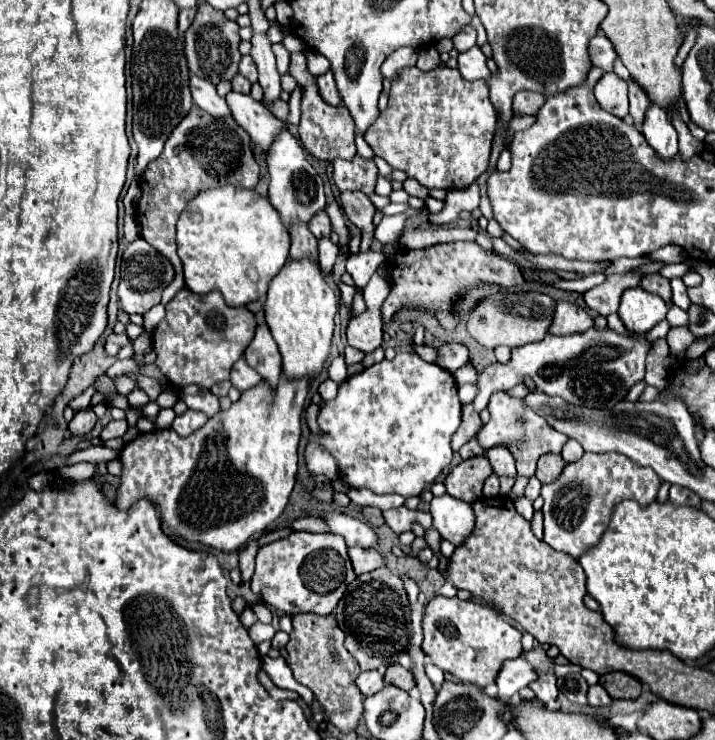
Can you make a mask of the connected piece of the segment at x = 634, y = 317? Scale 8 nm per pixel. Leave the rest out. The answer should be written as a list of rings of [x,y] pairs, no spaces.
[[[628,288],[622,294],[618,316],[626,324],[630,332],[640,332],[646,334],[650,328],[654,328],[660,320],[666,318],[668,304],[660,298],[654,296],[652,292],[638,288]]]

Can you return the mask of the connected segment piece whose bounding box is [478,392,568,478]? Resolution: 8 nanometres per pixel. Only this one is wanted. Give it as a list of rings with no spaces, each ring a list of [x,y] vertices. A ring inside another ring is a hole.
[[[496,392],[492,396],[492,402],[488,404],[488,410],[490,410],[490,422],[478,432],[478,442],[484,450],[498,444],[508,446],[516,458],[518,476],[526,476],[526,478],[534,476],[536,460],[546,452],[560,452],[564,442],[568,440],[568,436],[556,432],[552,426],[548,426],[548,422],[542,416],[538,416],[528,406],[524,406],[520,398],[510,398],[506,392]]]

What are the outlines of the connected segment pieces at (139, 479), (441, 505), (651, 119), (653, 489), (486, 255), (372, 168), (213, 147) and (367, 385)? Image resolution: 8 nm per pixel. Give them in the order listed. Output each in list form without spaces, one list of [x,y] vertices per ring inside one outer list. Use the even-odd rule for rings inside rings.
[[[284,372],[276,388],[268,380],[258,382],[254,388],[242,392],[240,400],[228,410],[220,410],[198,432],[182,438],[172,428],[152,430],[128,442],[120,454],[124,464],[122,482],[118,486],[116,506],[128,508],[140,498],[148,498],[160,510],[164,522],[188,542],[232,552],[242,548],[250,536],[264,532],[286,508],[298,470],[298,440],[300,440],[300,414],[310,388],[310,376],[302,380],[286,380]]]
[[[448,494],[430,502],[430,514],[434,518],[434,528],[440,532],[440,536],[452,542],[456,548],[462,546],[466,542],[466,536],[474,530],[472,504],[452,498]]]
[[[652,104],[646,112],[642,134],[648,140],[648,144],[654,148],[654,152],[658,154],[660,160],[668,162],[674,158],[674,154],[678,154],[676,130],[674,130],[672,122],[668,120],[668,114],[662,108],[658,108],[656,104]]]
[[[584,452],[578,462],[566,464],[554,482],[542,486],[544,542],[578,560],[582,552],[600,540],[618,502],[630,498],[638,500],[642,506],[648,506],[656,500],[660,482],[662,478],[658,478],[652,468],[638,466],[622,454]]]
[[[452,242],[452,244],[434,244],[424,250],[402,250],[394,260],[394,274],[392,274],[392,288],[382,304],[382,316],[388,322],[400,308],[416,306],[432,310],[444,328],[454,328],[456,320],[448,314],[454,298],[474,286],[476,282],[496,282],[502,286],[516,286],[522,284],[520,268],[500,256],[494,250],[486,250],[476,242]]]
[[[354,156],[352,160],[334,160],[334,184],[344,190],[360,190],[366,196],[374,194],[376,180],[378,180],[378,168],[374,160],[366,160],[362,156]]]
[[[192,106],[188,116],[174,128],[170,138],[164,144],[158,160],[152,160],[142,172],[144,184],[144,202],[138,206],[138,220],[142,226],[142,238],[152,244],[162,256],[166,256],[176,268],[173,281],[164,288],[161,303],[168,302],[184,286],[183,265],[176,254],[176,222],[184,206],[200,192],[208,188],[218,188],[232,184],[236,188],[254,188],[258,184],[258,164],[250,150],[250,136],[244,128],[236,124],[234,118],[214,118],[208,112],[202,112],[198,106]]]
[[[402,352],[394,360],[382,360],[364,372],[350,376],[338,388],[334,400],[324,402],[318,414],[320,432],[308,440],[328,450],[338,464],[338,478],[350,488],[368,488],[374,494],[420,496],[452,462],[452,434],[460,426],[462,404],[458,400],[456,382],[444,368],[424,362],[418,354]]]

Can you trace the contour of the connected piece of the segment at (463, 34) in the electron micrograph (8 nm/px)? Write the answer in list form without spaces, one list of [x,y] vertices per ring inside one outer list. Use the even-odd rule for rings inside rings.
[[[466,24],[456,36],[452,36],[452,42],[458,52],[466,52],[472,46],[476,46],[476,30],[470,24]]]

